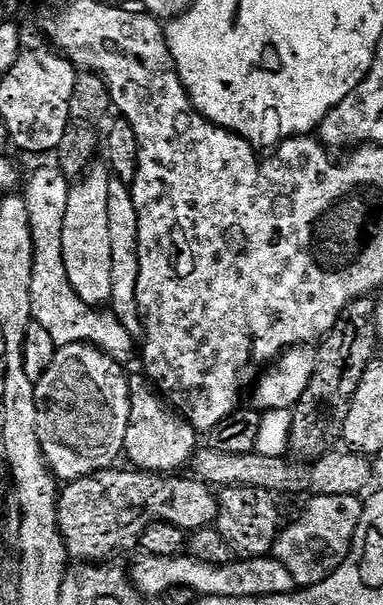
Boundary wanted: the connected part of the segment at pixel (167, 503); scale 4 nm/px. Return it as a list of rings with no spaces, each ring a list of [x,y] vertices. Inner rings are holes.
[[[138,468],[98,470],[76,482],[68,482],[59,496],[59,527],[67,545],[67,557],[76,563],[106,563],[114,554],[140,545],[151,522],[168,522],[194,532],[216,525],[219,500],[216,491],[194,476],[153,474]]]

